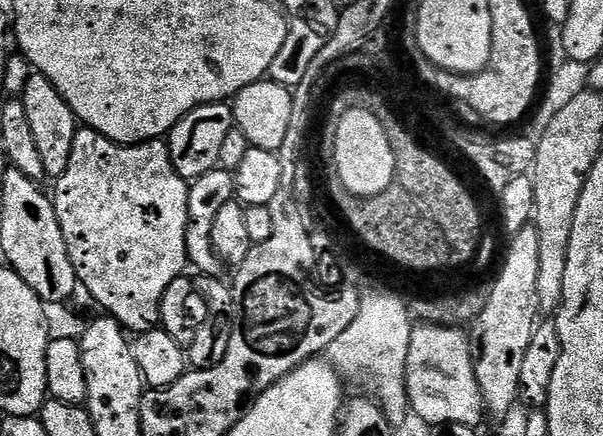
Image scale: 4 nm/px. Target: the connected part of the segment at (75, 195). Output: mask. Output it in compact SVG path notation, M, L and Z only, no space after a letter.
M82 126L73 142L71 161L67 165L65 172L55 181L54 187L57 188L51 191L53 208L57 214L59 229L63 229L63 241L67 245L67 253L71 257L71 265L77 274L78 284L84 290L86 287L89 290L90 297L105 310L102 312L108 313L112 318L116 319L125 328L126 332L140 333L154 330L161 322L163 293L167 293L171 281L182 278L184 271L181 270L187 267L187 241L185 238L187 237L187 221L189 220L189 214L187 213L189 183L183 177L179 177L179 173L169 156L168 146L161 141L132 145L116 143L107 137L103 137L99 132L91 130L90 127Z

